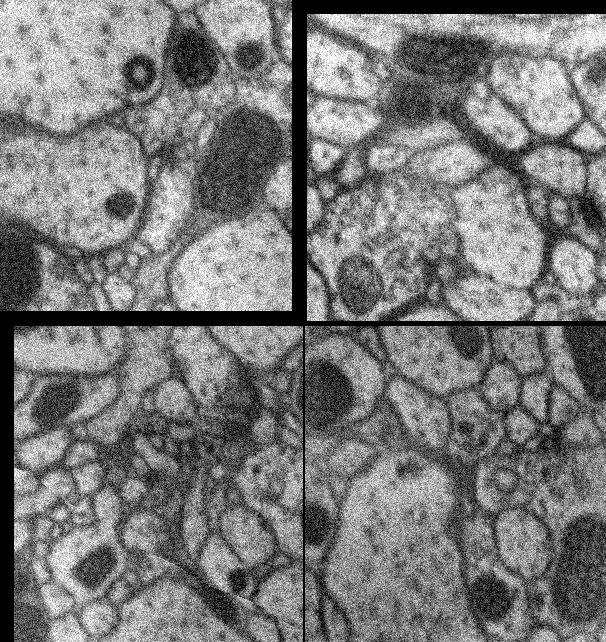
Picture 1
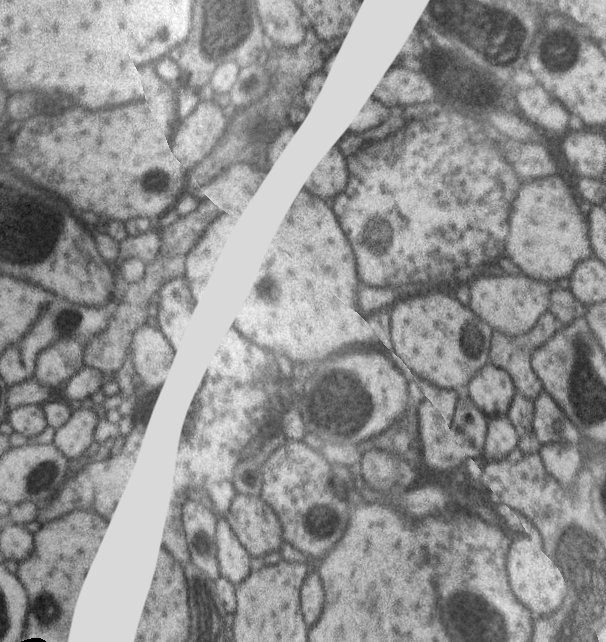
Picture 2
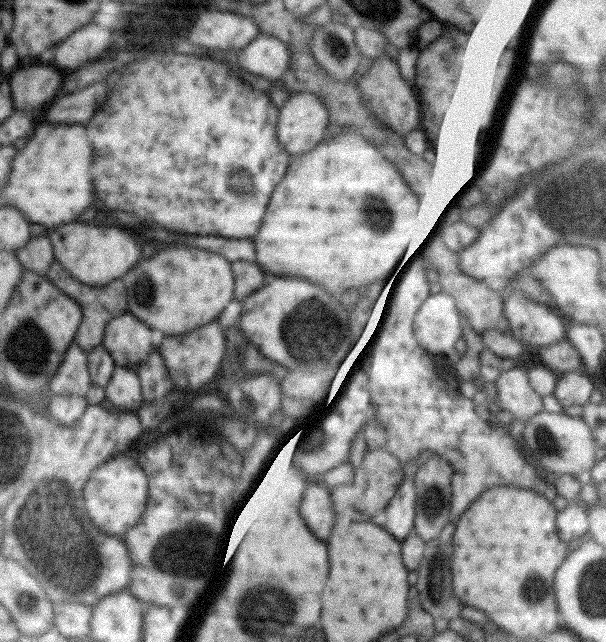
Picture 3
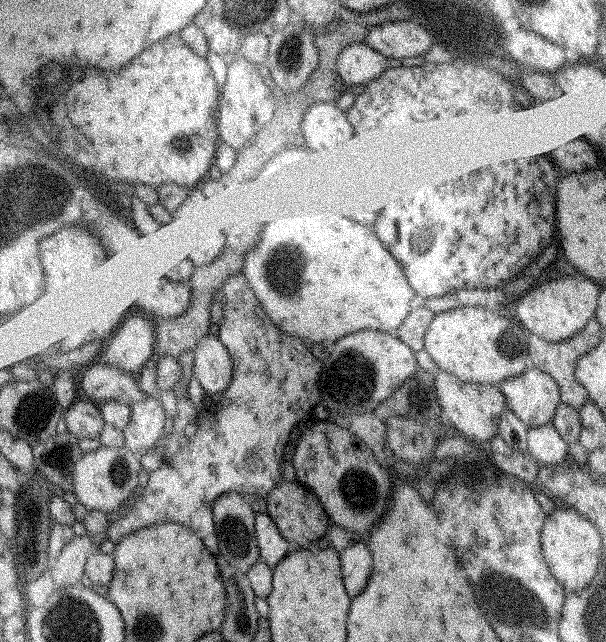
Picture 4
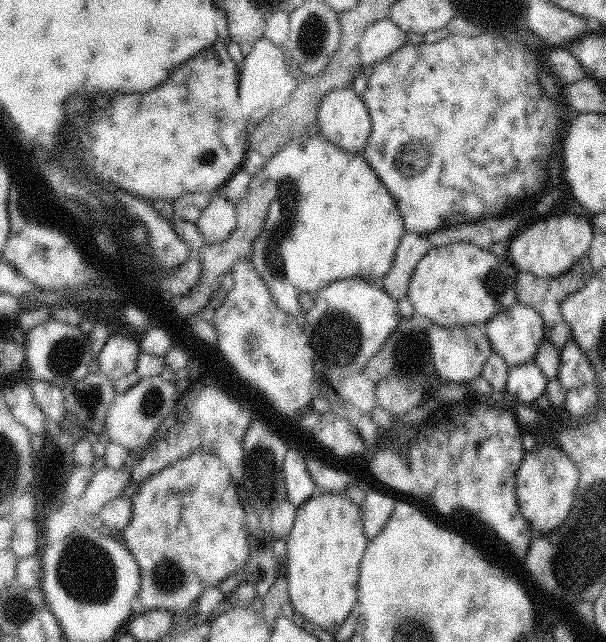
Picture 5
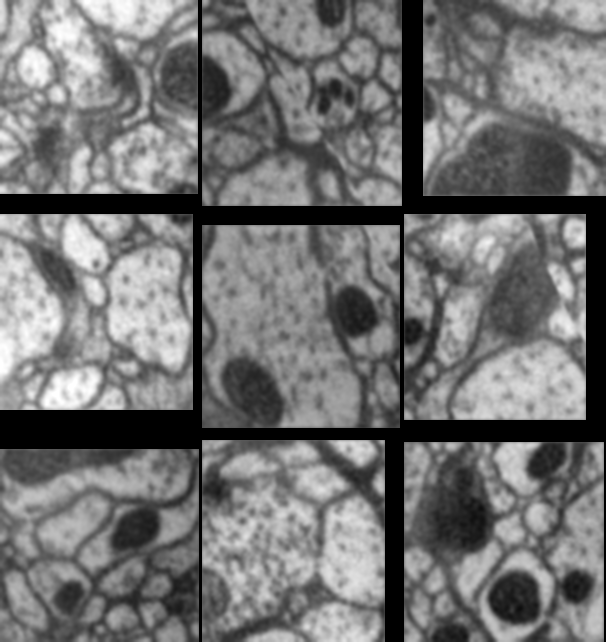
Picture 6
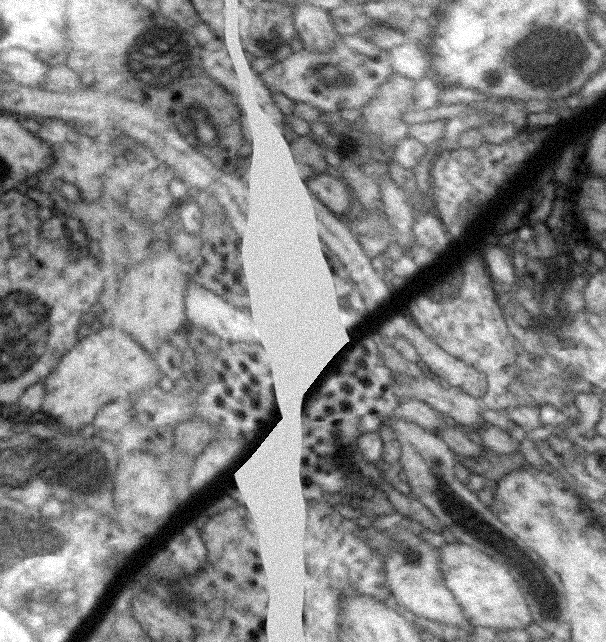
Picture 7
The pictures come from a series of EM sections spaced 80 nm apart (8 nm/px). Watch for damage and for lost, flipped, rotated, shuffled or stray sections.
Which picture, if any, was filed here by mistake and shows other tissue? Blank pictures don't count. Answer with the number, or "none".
7

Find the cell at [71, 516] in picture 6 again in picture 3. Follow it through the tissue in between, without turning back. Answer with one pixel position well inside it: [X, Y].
[568, 273]

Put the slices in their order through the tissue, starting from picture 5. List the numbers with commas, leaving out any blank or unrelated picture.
5, 4, 3, 2, 6, 1

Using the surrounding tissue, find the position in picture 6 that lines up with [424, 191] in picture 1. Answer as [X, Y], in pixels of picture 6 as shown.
[275, 508]

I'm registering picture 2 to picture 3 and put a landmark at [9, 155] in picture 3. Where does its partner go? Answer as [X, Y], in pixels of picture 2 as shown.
[597, 213]

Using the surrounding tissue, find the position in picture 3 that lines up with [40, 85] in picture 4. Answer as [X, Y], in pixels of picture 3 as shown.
[570, 89]

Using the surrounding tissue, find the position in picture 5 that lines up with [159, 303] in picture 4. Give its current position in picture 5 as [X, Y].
[154, 284]

